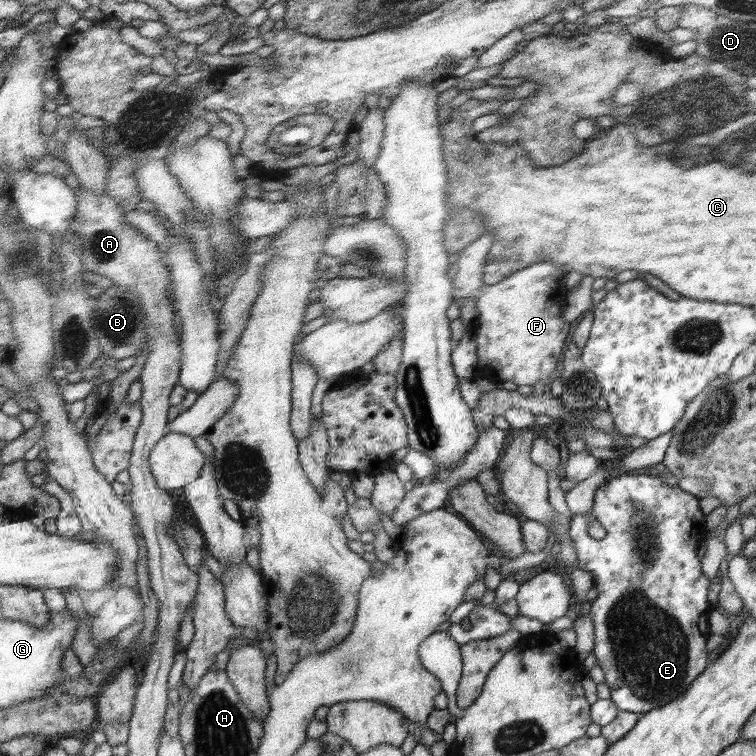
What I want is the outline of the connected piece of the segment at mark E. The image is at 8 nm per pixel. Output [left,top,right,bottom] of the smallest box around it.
[569,473,710,715]

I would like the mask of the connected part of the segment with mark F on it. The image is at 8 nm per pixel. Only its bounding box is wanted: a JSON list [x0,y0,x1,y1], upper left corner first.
[452,233,577,386]

